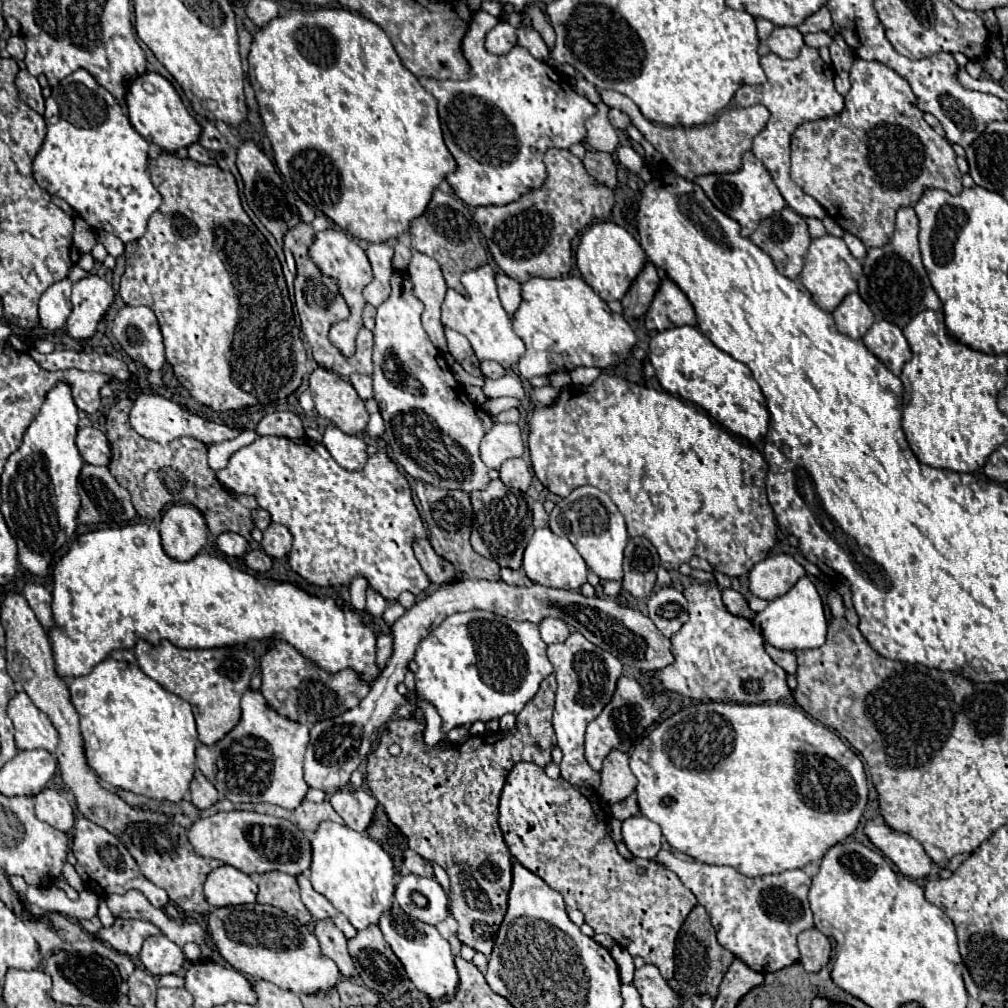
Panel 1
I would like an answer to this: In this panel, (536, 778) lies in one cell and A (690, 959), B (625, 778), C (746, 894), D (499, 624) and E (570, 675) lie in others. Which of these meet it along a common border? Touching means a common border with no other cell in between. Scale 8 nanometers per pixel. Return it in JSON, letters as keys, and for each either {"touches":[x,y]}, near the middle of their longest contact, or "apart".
{"A":{"touches":[675,941]},"B":{"touches":[598,796]},"C":{"touches":[678,877]},"D":"apart","E":{"touches":[572,784]}}

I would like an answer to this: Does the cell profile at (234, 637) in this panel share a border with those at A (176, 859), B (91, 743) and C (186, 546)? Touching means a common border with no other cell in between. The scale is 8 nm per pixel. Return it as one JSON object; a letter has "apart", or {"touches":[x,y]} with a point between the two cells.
{"A":{"touches":[53,656]},"B":{"touches":[92,668]},"C":{"touches":[179,560]}}

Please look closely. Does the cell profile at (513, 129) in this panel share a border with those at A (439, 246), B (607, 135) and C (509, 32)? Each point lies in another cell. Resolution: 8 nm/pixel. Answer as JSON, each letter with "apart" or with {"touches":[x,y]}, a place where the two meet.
{"A":{"touches":[462,200]},"B":{"touches":[586,120]},"C":{"touches":[494,52]}}

